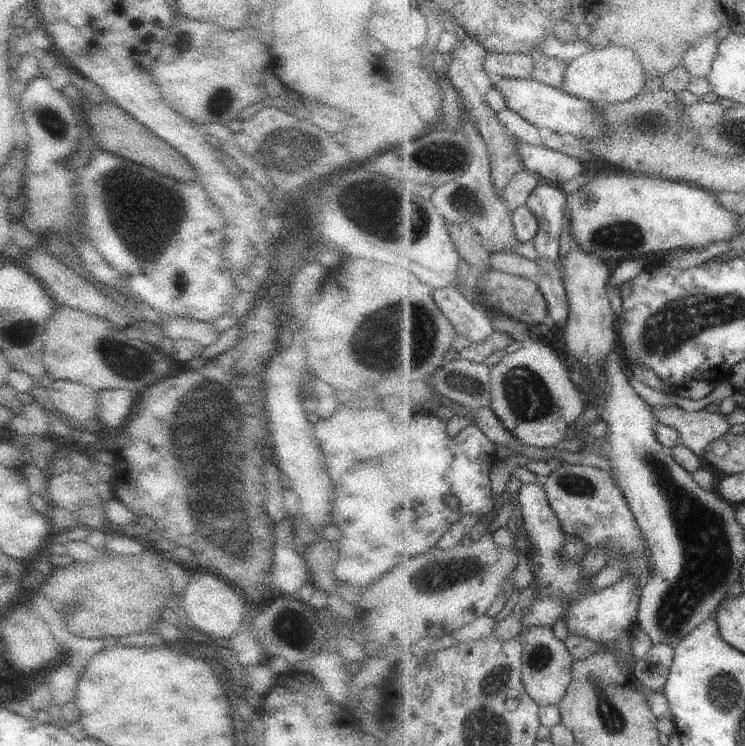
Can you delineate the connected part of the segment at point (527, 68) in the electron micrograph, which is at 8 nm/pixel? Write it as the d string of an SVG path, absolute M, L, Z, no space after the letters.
M490 53L484 61L490 76L530 79L535 67L535 56L528 53Z

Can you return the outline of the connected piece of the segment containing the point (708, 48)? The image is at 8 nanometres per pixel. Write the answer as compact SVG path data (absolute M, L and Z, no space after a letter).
M716 33L708 35L692 46L683 59L683 65L694 77L704 78L710 76L716 55L719 54L720 45L721 41Z

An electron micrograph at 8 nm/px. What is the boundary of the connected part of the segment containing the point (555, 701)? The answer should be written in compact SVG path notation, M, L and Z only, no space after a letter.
M538 625L527 627L519 636L523 641L523 679L528 692L542 705L558 705L575 679L575 656L567 642L562 642L552 627Z

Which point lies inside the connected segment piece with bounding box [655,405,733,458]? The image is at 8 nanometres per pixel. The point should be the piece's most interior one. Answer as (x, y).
(698, 429)

